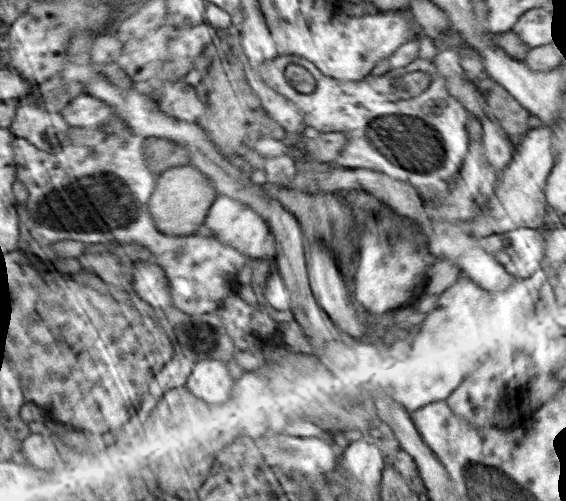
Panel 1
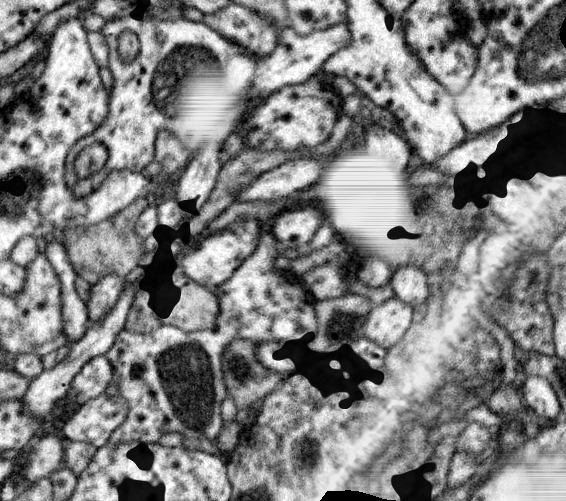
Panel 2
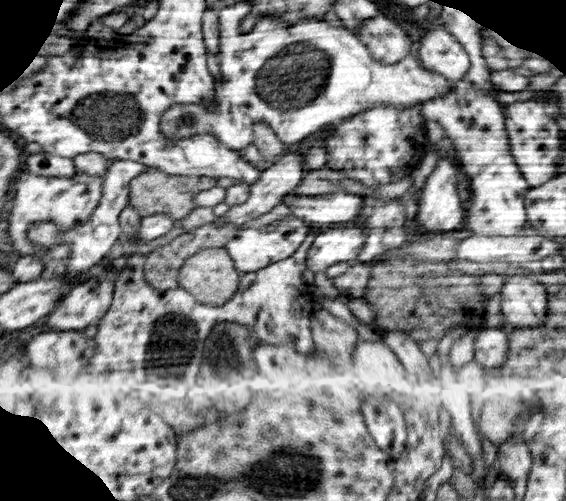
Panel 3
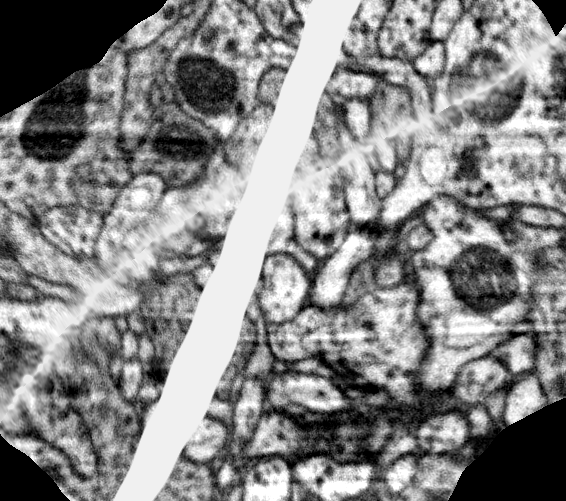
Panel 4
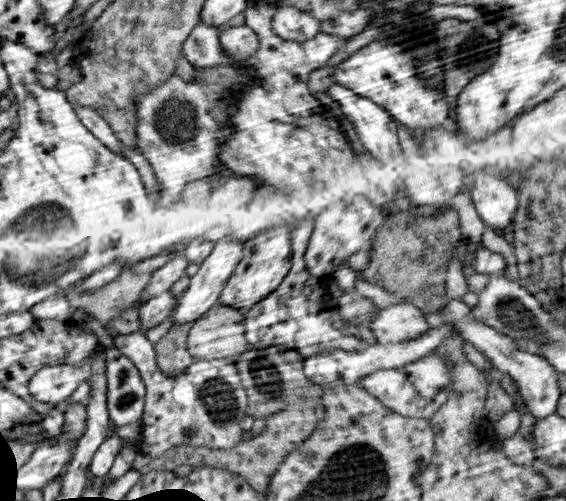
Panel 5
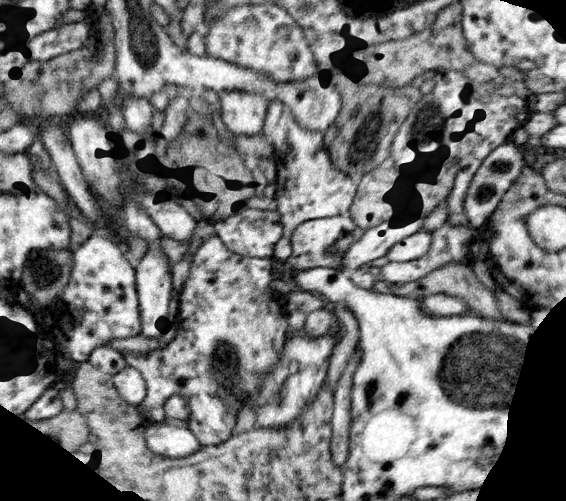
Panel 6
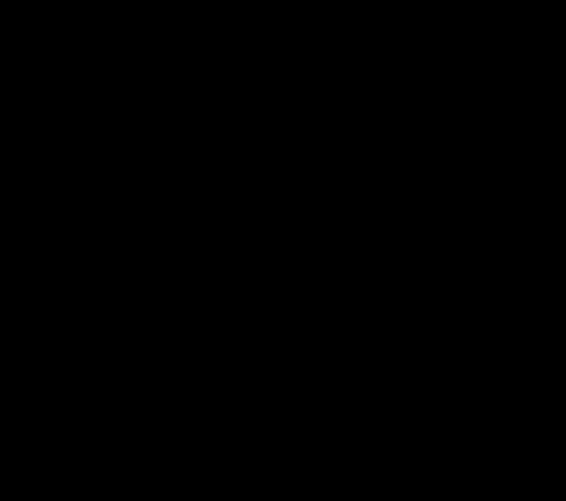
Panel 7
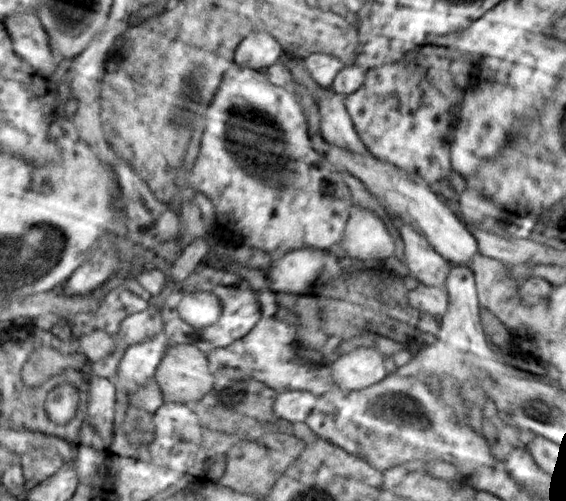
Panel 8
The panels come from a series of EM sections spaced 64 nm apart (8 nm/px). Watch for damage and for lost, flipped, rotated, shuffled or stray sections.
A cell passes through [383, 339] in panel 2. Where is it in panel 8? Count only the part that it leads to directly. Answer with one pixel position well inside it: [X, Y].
[362, 367]

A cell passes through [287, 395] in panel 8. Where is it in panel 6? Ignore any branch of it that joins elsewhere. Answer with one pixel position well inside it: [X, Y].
[145, 53]

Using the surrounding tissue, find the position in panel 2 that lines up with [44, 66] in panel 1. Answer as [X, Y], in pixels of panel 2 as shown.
[32, 414]

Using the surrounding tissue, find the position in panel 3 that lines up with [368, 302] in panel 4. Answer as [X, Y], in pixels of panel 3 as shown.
[336, 165]

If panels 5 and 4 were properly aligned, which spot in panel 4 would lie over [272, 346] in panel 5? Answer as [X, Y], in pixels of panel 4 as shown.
[207, 177]

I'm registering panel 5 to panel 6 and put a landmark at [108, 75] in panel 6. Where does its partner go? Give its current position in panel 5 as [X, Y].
[517, 264]

